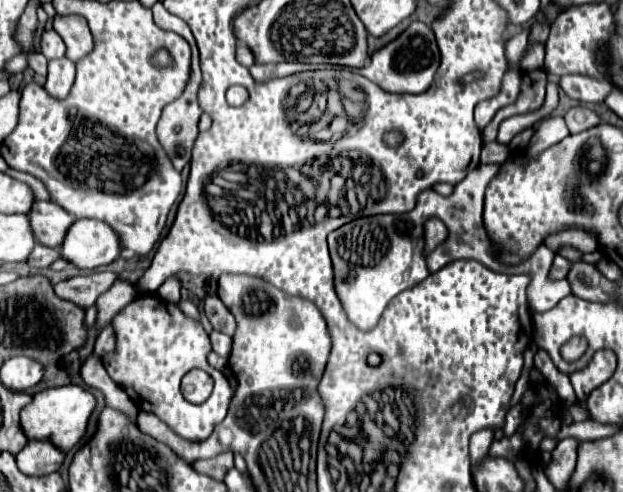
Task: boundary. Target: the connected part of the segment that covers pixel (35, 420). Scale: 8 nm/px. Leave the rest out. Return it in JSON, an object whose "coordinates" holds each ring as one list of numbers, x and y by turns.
{"coordinates":[[77,385,45,389,45,391,33,395,33,401,23,407,23,413,19,417,21,429,23,429,23,433,27,433,27,439,49,441,51,445,55,445,57,449,63,449,63,453,67,453,85,435,87,421,89,421,93,407,95,407,95,397]]}

